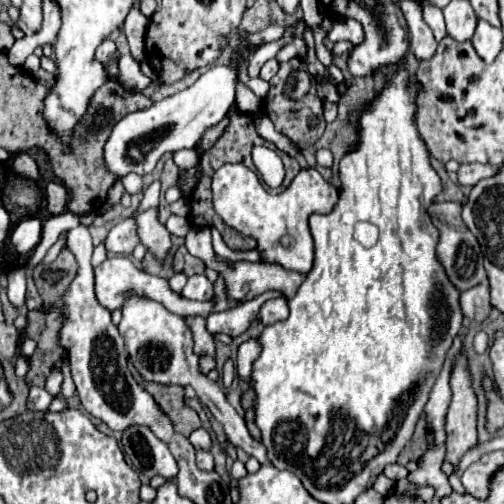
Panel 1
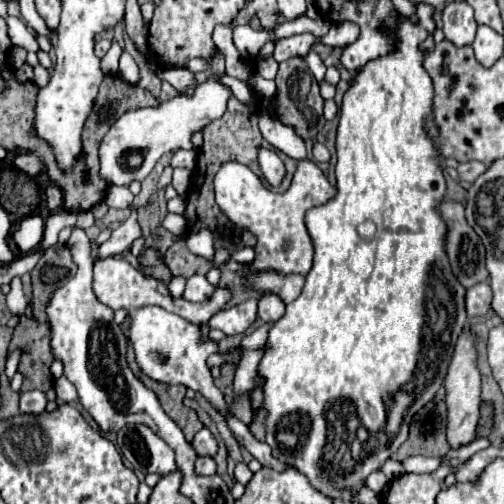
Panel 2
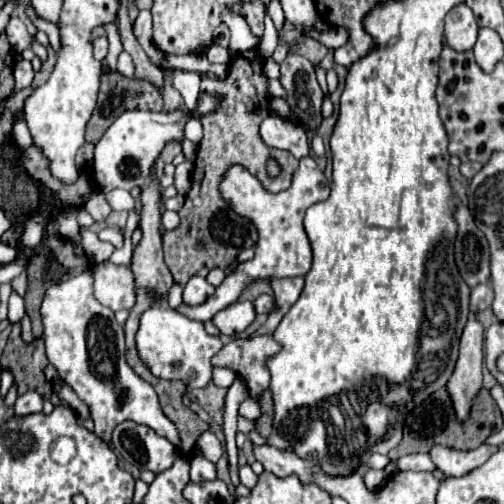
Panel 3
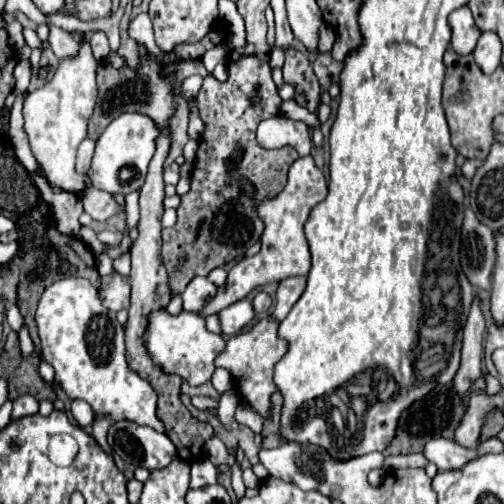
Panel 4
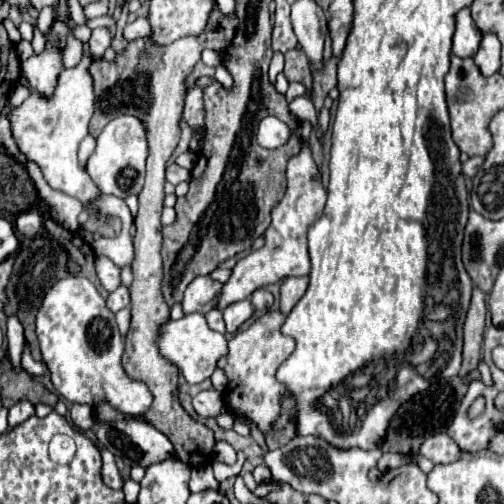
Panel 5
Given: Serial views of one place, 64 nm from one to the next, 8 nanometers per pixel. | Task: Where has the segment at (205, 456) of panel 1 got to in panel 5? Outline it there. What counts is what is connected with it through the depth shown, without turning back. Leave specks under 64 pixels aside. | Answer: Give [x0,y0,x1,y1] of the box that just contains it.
[190,464,220,492]

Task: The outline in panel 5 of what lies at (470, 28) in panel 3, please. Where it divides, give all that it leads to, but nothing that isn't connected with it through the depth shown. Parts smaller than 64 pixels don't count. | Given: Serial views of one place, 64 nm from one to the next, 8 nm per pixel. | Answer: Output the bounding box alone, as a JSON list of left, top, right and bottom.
[452,8,482,58]

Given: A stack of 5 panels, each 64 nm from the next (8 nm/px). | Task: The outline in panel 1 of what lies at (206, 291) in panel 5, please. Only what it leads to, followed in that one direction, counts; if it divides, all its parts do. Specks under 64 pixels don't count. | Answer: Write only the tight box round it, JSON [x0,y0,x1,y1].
[182,274,214,300]

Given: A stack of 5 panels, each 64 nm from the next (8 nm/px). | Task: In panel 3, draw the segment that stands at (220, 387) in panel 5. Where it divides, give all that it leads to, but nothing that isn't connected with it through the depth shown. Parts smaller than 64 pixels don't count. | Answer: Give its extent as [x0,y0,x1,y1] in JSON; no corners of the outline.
[212,367,236,388]

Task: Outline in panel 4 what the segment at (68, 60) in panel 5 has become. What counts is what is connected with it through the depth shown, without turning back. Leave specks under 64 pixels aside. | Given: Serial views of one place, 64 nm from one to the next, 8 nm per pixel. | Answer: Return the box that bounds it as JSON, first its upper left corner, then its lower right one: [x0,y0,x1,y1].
[48,24,80,60]

